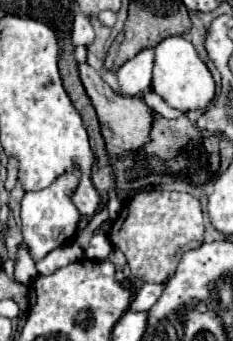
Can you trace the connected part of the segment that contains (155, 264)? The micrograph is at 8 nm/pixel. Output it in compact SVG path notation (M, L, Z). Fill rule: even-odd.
M143 191L137 193L119 213L111 227L109 239L113 247L121 249L133 275L141 281L159 283L173 275L179 255L203 243L203 211L199 201L189 193L177 191Z

